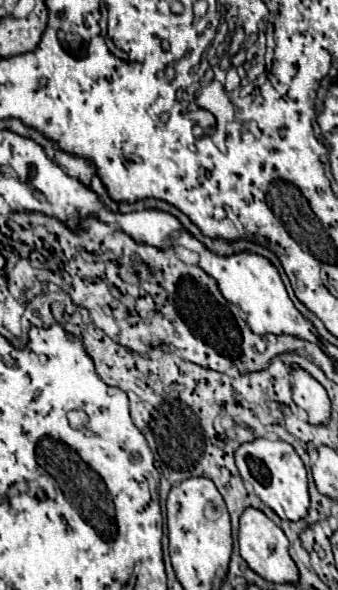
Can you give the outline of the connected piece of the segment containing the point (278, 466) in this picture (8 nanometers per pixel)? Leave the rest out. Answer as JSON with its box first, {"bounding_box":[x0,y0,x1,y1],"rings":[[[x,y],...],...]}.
{"bounding_box":[236,437,308,521],"rings":[[[258,437],[254,441],[242,443],[236,449],[236,467],[240,471],[240,477],[244,483],[252,487],[252,491],[270,507],[274,509],[282,519],[298,521],[308,513],[308,481],[306,481],[306,469],[300,461],[294,447],[282,439],[266,439]]]}

